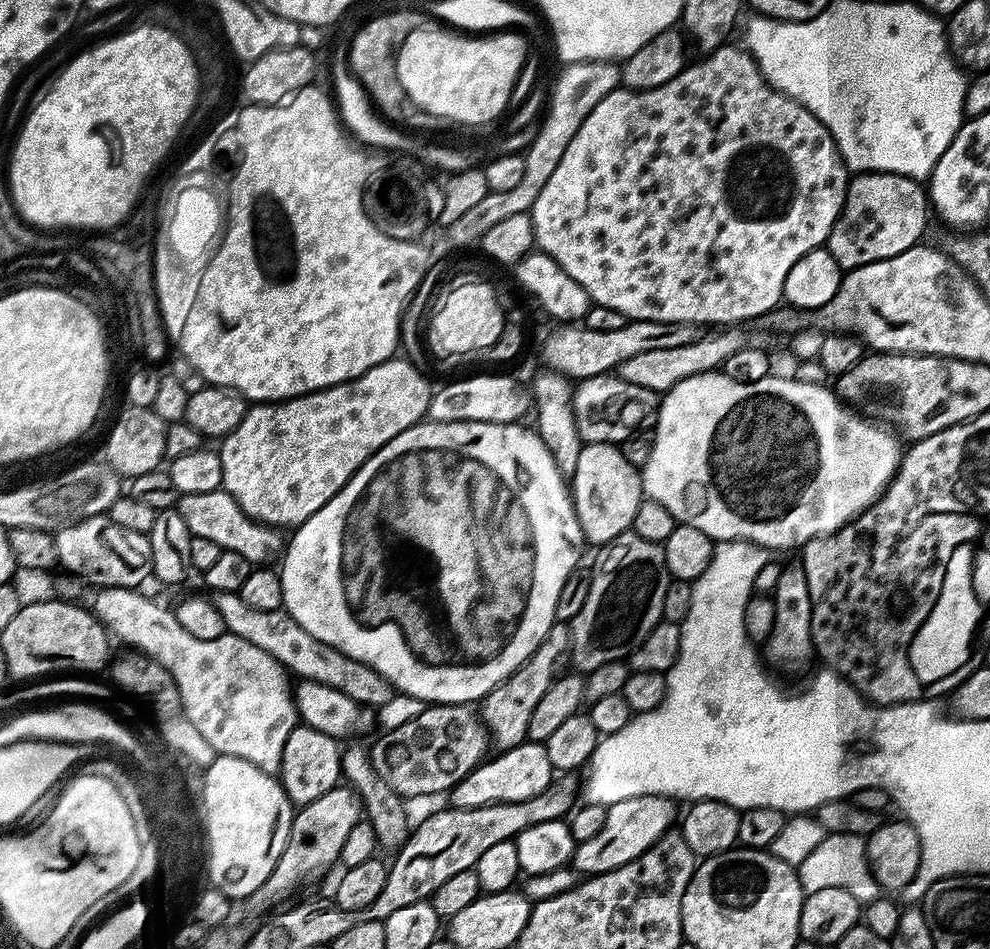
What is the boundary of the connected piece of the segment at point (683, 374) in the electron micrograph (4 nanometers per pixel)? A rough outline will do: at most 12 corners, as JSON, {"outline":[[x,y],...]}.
{"outline":[[740,330],[626,358],[619,379],[657,394],[715,372],[746,346]]}

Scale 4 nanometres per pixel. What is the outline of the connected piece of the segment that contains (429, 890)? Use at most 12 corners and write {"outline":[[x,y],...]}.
{"outline":[[568,774],[542,794],[445,807],[411,829],[382,894],[358,913],[385,920],[475,869],[497,842],[567,817]]}

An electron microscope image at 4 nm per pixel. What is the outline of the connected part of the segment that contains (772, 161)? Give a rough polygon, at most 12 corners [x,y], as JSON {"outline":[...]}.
{"outline":[[751,52],[586,114],[535,247],[628,320],[740,326],[849,169]]}

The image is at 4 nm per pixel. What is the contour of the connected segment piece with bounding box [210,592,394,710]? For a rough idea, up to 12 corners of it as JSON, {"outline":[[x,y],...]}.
{"outline":[[212,592],[231,635],[293,677],[373,710],[394,689],[378,670],[314,638],[287,610]]}

